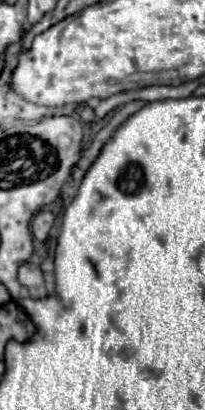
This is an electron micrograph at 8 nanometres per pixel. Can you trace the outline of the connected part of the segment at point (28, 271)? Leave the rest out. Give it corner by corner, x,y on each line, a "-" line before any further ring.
24,263
18,271
18,281
28,287
30,297
44,299
46,297
46,287
44,287
44,275
38,265
34,263

